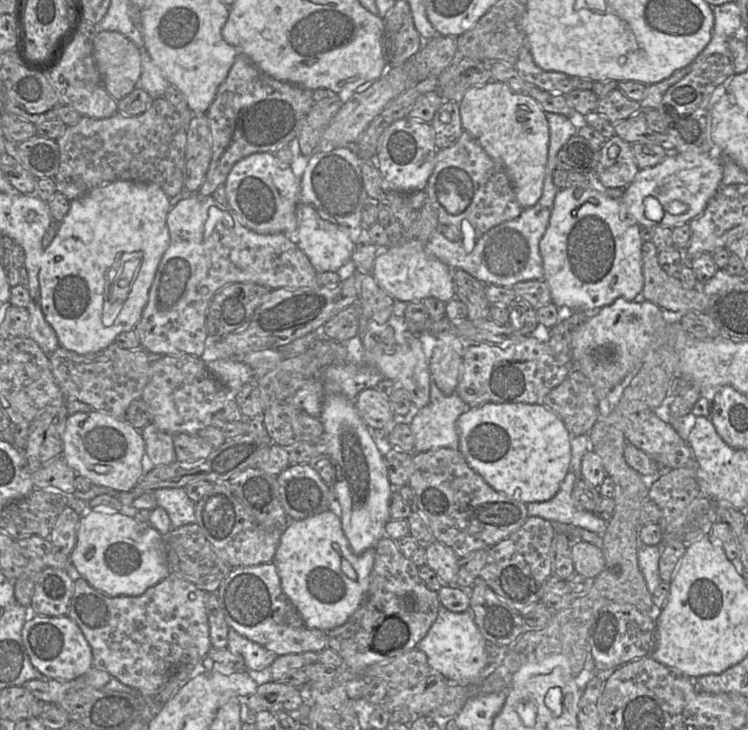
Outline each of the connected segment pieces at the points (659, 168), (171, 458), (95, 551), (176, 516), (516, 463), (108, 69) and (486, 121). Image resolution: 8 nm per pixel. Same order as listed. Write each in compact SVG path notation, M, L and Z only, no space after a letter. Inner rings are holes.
M668 153L660 164L639 169L633 181L625 188L624 202L628 204L629 211L634 211L635 207L644 207L647 197L654 197L663 208L663 224L678 227L689 223L703 212L709 200L721 187L723 165L724 160L716 153ZM673 201L682 203L686 211L678 215L670 214L668 206Z
M152 422L141 430L149 466L167 465L177 461L173 436L158 429Z
M93 510L85 517L81 517L76 545L69 557L79 577L84 578L93 588L111 597L140 596L171 573L166 538L150 524L139 524L133 517L121 512L108 514Z
M163 488L154 491L157 506L166 510L172 529L196 522L195 506L185 488Z
M485 403L470 407L457 420L459 451L468 465L493 489L525 504L550 500L570 469L571 435L563 421L544 404Z
M100 31L92 40L93 55L103 85L117 101L127 96L141 75L141 54L125 35L116 31Z
M491 81L469 88L459 104L459 110L463 130L473 136L503 168L520 206L527 209L537 204L543 191L550 138L546 112L541 105L527 94L516 93L504 83Z

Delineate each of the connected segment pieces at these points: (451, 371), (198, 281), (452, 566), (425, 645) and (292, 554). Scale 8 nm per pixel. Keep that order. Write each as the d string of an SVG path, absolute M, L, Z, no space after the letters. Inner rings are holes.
M450 333L436 336L429 368L436 386L445 395L456 392L464 351L457 336Z
M195 192L190 197L180 200L174 207L170 208L167 215L167 226L170 234L170 243L158 266L149 291L148 301L142 312L141 318L134 328L139 337L141 347L149 353L161 355L178 355L185 353L200 358L204 354L208 342L213 340L209 337L206 330L206 310L208 309L214 294L227 284L235 282L252 282L266 286L271 290L278 288L298 289L319 287L317 282L317 272L305 253L298 247L292 236L284 233L259 234L253 232L241 224L235 212L228 205L219 204L212 195L202 196Z
M435 540L426 549L426 564L438 576L442 585L456 586L459 557L453 549Z
M440 605L435 621L417 648L426 654L433 673L441 675L452 683L467 685L477 679L489 664L487 645L470 609L452 612Z
M329 509L301 520L290 520L273 559L281 588L308 628L328 631L343 625L363 602L376 555L375 548L355 554L342 530L340 517Z

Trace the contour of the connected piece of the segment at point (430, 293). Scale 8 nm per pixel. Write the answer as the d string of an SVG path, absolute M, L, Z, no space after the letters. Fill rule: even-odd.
M412 241L403 246L380 249L371 273L379 286L394 300L411 303L433 297L447 303L455 298L452 271L452 268L430 255L425 245Z

